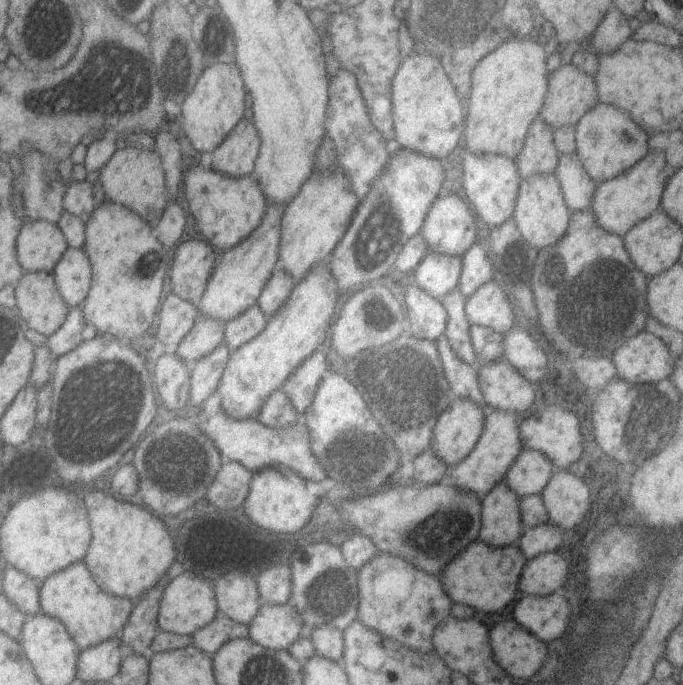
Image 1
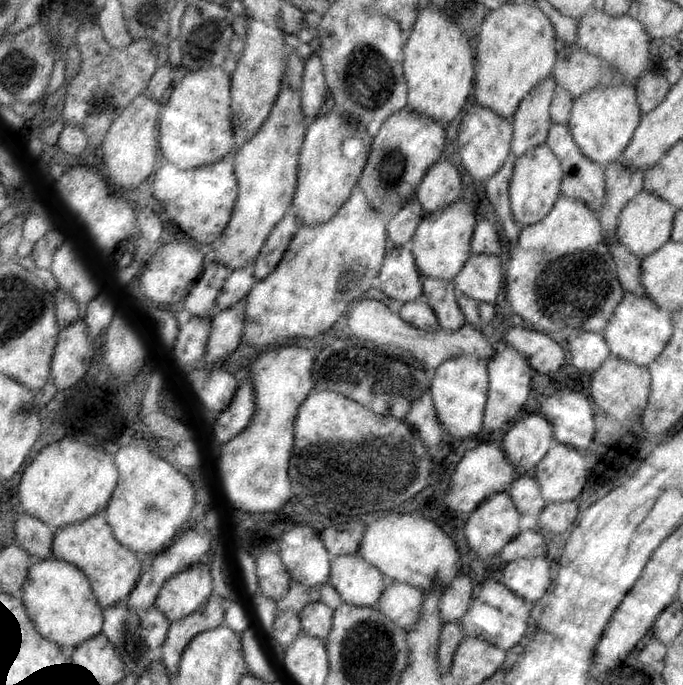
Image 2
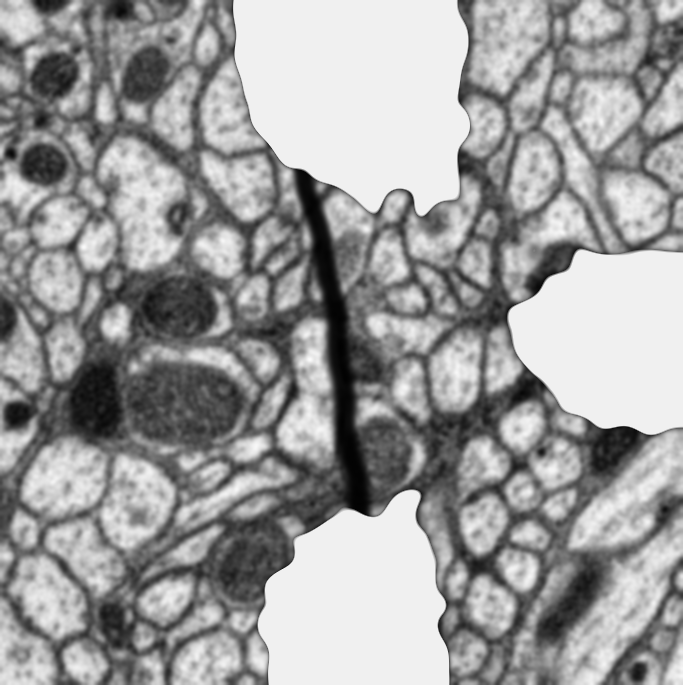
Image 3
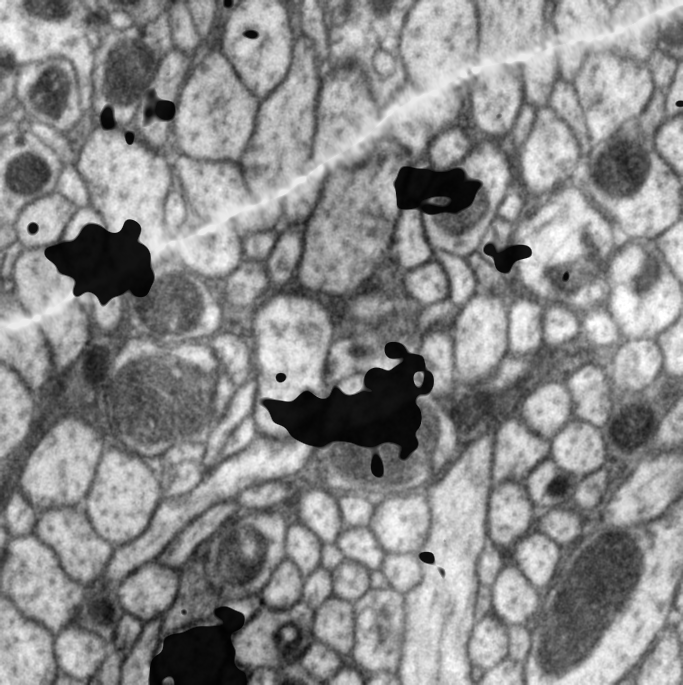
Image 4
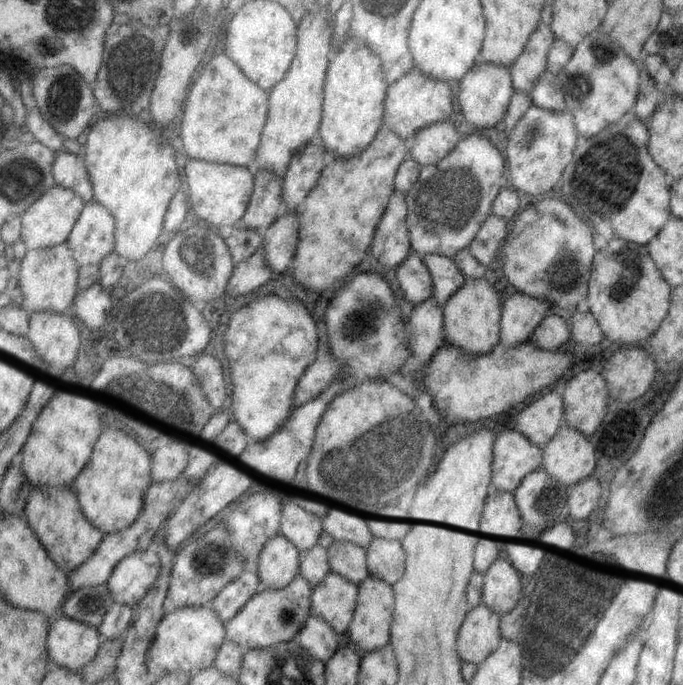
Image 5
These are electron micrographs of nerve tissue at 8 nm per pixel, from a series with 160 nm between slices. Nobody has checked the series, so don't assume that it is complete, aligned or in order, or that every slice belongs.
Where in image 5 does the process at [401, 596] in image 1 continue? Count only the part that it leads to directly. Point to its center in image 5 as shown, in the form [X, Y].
[342, 522]

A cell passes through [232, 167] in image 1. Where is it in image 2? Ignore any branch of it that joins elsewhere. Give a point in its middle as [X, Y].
[258, 78]

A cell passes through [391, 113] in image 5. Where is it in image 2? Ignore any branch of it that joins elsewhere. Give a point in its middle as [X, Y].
[405, 146]

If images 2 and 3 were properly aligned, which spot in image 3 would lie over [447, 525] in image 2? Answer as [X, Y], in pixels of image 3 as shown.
[438, 522]

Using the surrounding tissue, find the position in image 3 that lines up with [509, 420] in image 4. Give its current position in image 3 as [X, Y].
[485, 427]

